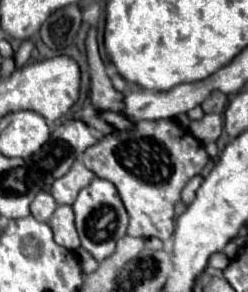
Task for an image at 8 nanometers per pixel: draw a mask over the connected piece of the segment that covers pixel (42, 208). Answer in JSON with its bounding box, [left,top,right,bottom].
[30,190,58,222]

